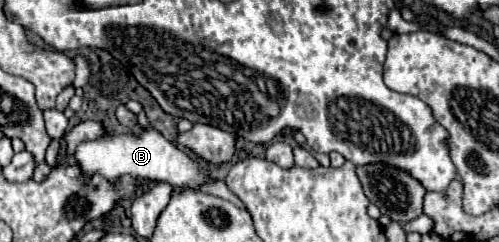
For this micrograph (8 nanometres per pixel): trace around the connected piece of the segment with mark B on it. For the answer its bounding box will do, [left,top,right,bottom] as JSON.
[74,131,212,189]

